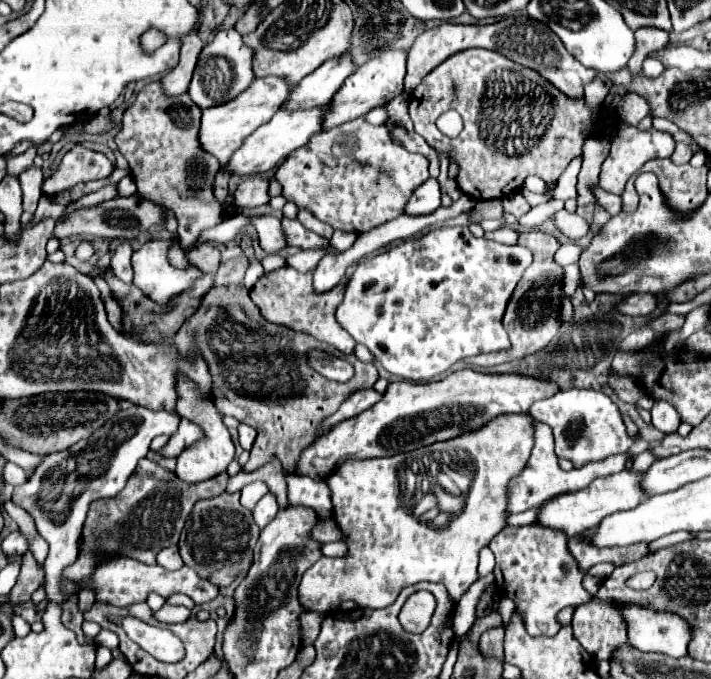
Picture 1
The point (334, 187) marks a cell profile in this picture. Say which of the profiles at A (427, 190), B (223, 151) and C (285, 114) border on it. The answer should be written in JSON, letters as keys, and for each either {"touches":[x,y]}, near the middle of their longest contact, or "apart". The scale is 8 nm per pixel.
{"A":{"touches":[413,192]},"B":"apart","C":{"touches":[298,148]}}

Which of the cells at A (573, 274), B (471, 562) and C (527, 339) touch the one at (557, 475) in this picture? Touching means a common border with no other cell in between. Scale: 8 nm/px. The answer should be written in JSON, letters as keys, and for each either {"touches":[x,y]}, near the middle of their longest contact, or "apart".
{"A":"apart","B":{"touches":[522,470]},"C":"apart"}

